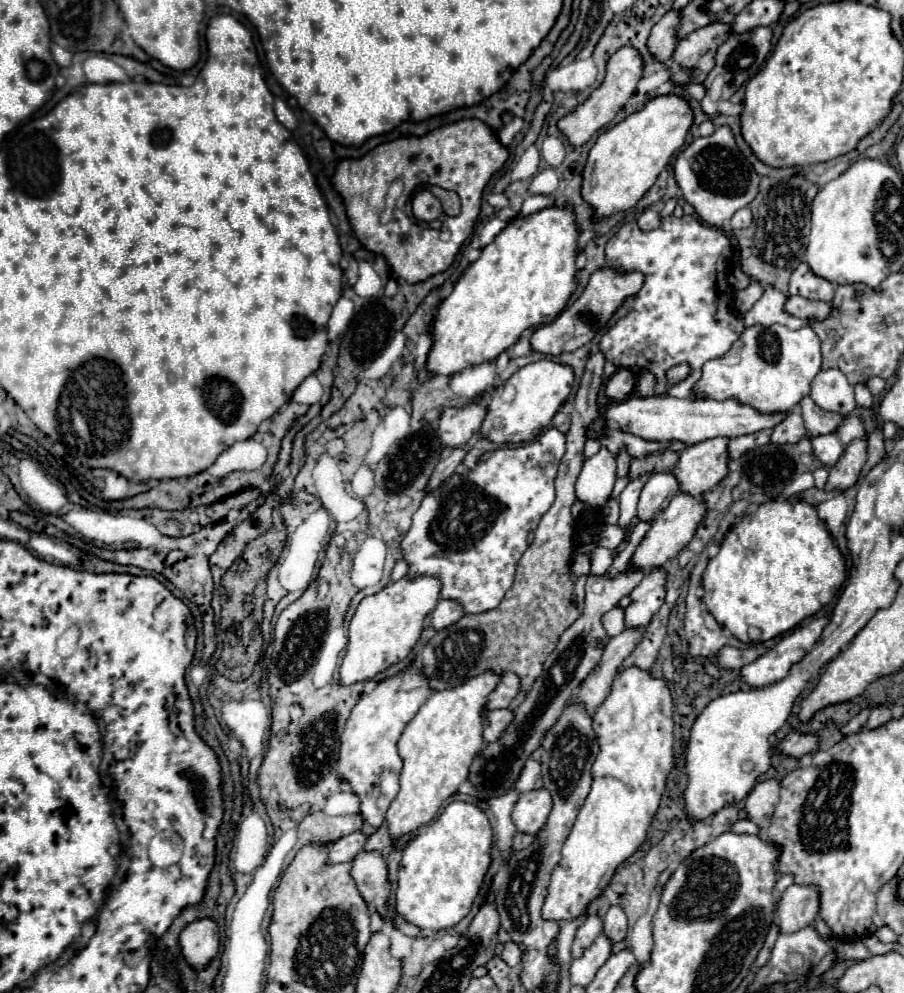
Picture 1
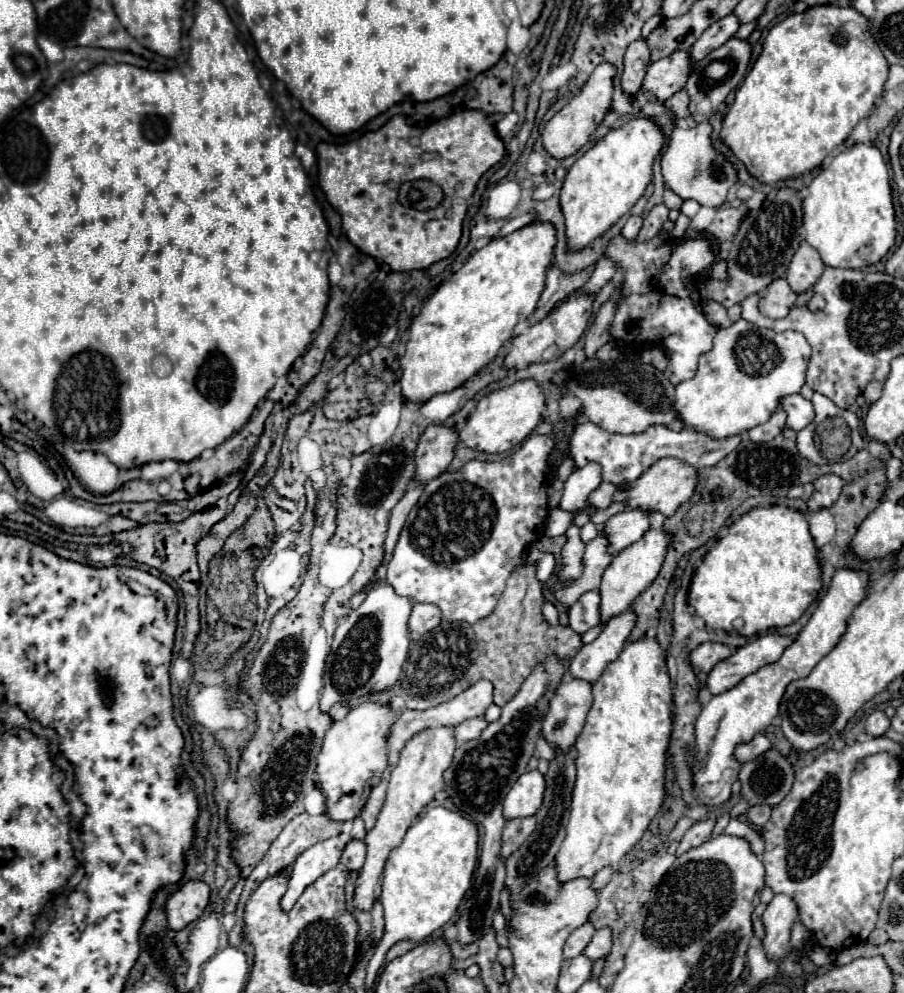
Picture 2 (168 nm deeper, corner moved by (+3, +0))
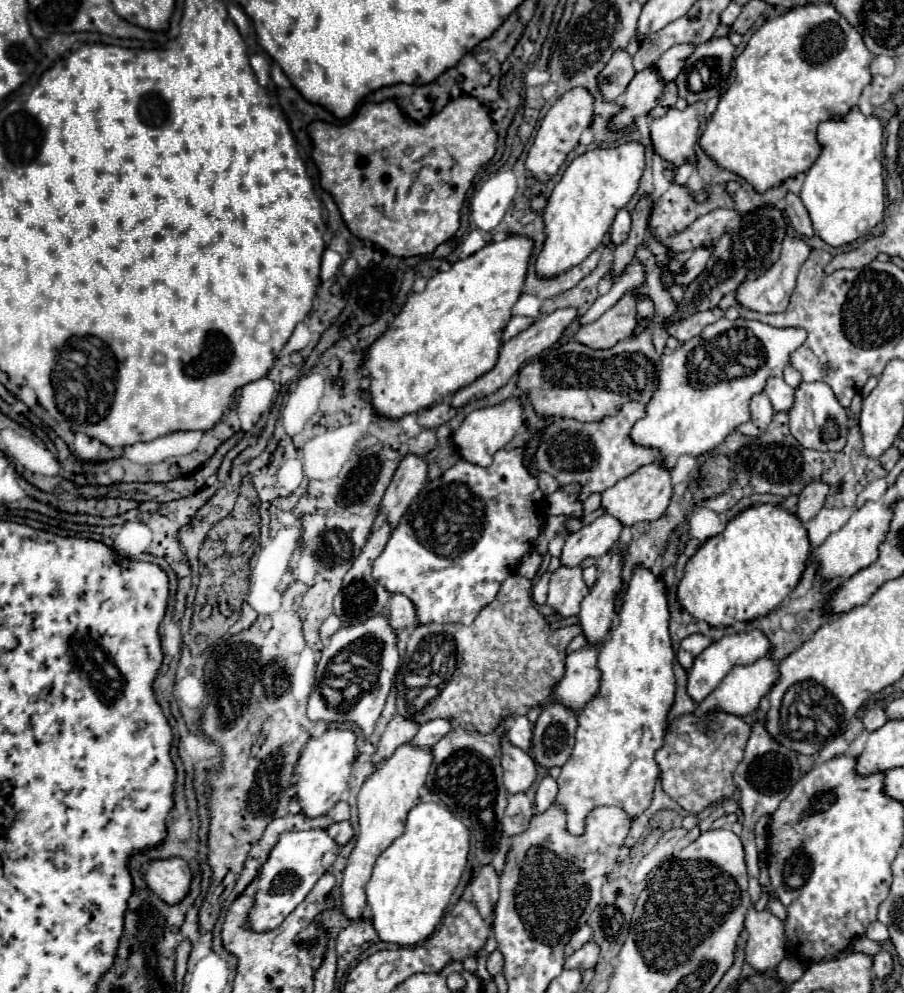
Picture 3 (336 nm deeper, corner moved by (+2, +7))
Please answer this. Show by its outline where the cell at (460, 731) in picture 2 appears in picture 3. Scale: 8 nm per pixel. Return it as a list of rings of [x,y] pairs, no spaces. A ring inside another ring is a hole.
[[[430,720],[426,724],[422,724],[420,732],[412,738],[412,744],[416,746],[434,746],[442,736],[446,736],[448,732],[454,730],[454,720]]]

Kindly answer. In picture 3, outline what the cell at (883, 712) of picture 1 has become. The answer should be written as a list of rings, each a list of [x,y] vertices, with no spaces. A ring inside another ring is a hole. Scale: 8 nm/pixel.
[[[872,708],[872,710],[866,710],[862,722],[864,722],[864,728],[866,728],[866,730],[874,732],[874,730],[878,730],[880,726],[884,726],[884,724],[888,722],[888,718],[886,718],[886,712],[884,712],[882,708]]]

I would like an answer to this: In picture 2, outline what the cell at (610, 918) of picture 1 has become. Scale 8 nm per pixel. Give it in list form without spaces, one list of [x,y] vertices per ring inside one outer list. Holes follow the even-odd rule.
[[[605,929],[595,931],[595,935],[593,935],[591,943],[585,947],[583,955],[585,955],[587,959],[591,959],[591,961],[597,961],[597,959],[601,959],[601,957],[607,957],[607,955],[609,955],[611,945],[613,945],[611,931],[605,931]]]

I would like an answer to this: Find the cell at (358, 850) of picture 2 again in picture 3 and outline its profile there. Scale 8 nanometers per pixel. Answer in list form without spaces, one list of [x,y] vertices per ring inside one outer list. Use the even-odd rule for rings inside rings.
[[[336,822],[330,828],[326,828],[326,832],[340,844],[346,846],[352,838],[354,838],[354,828],[350,826],[350,822]]]

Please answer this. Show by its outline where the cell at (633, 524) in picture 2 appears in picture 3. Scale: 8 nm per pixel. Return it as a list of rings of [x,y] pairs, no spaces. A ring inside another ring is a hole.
[[[602,514],[596,518],[590,526],[580,528],[578,532],[570,534],[566,538],[566,544],[562,548],[562,566],[578,566],[584,558],[592,556],[598,558],[606,552],[610,552],[620,538],[620,532],[624,530],[624,524],[618,524],[614,516]]]

